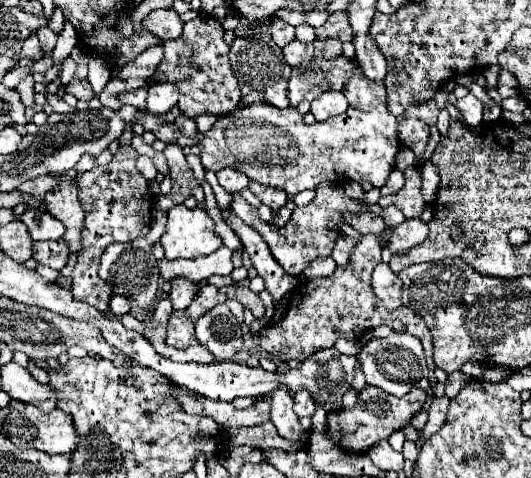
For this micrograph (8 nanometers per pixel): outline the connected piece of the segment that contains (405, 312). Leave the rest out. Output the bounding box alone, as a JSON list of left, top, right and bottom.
[259,234,437,386]

